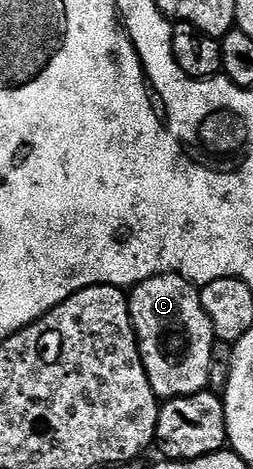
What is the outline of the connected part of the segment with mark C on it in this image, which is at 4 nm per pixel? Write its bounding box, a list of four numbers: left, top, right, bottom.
[128,274,217,399]

